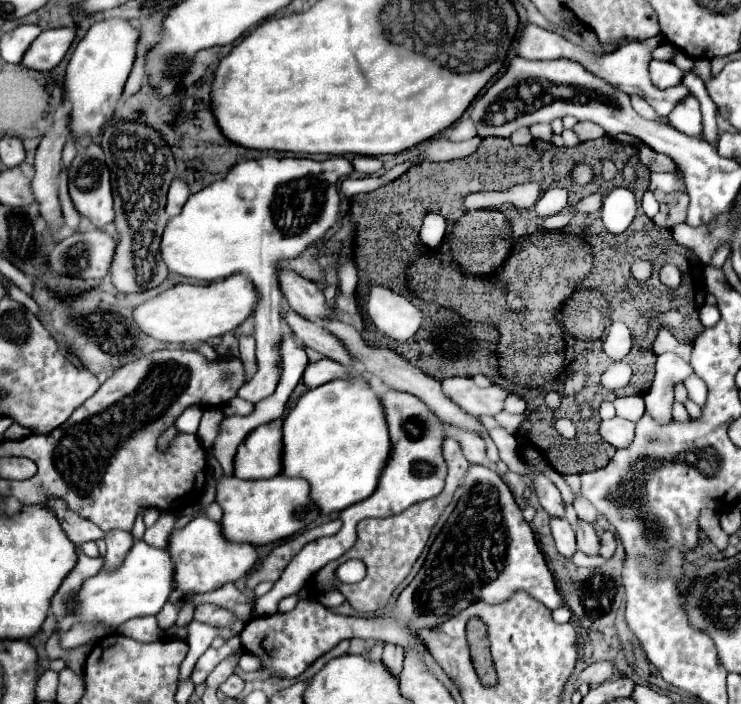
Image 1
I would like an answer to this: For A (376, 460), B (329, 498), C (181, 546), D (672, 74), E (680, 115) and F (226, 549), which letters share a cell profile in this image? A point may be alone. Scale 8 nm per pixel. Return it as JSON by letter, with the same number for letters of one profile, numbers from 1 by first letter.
{"A":1,"B":1,"C":2,"D":3,"E":4,"F":2}

